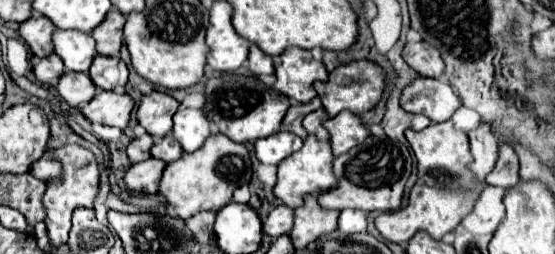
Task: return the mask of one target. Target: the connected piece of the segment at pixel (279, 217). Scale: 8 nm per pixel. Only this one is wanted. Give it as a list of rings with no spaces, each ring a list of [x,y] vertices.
[[[276,206],[264,220],[264,234],[268,234],[270,238],[288,234],[292,230],[292,222],[292,210],[288,206]]]

